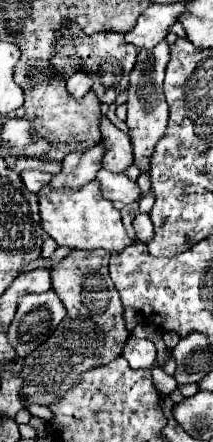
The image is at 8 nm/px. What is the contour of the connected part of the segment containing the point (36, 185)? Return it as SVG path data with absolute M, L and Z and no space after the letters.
M29 170L29 172L21 172L21 180L25 182L25 186L27 186L31 192L37 194L45 184L49 184L51 174L39 172L39 170Z

